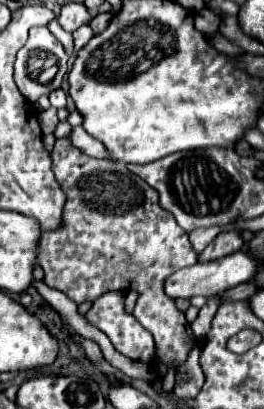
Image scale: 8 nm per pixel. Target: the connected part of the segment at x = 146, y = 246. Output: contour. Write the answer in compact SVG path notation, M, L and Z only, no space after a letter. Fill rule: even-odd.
M67 138L55 142L51 158L55 178L67 194L67 204L63 210L63 226L55 232L41 234L39 264L45 272L45 284L65 292L77 304L85 300L95 300L109 290L137 290L139 300L137 310L133 310L133 316L153 334L159 362L165 368L173 368L177 372L179 366L187 360L189 352L193 350L195 336L189 322L185 320L185 314L177 310L173 300L163 292L163 284L167 276L171 276L173 272L197 262L187 232L183 232L183 228L177 226L171 212L159 206L159 196L155 188L147 186L145 180L129 172L123 164L89 158L79 148L75 148ZM69 226L71 234L77 234L77 238L73 238L75 242L69 242Z

